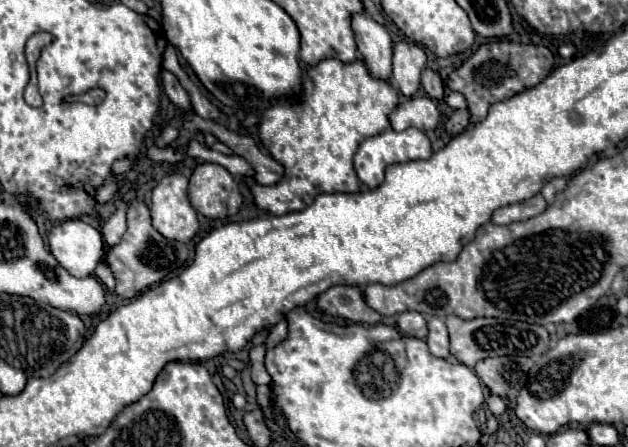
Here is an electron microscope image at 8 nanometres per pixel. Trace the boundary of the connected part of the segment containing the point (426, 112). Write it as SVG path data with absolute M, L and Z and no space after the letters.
M412 97L400 103L390 115L394 131L404 131L408 127L418 127L420 131L434 129L441 120L441 112L430 97Z

